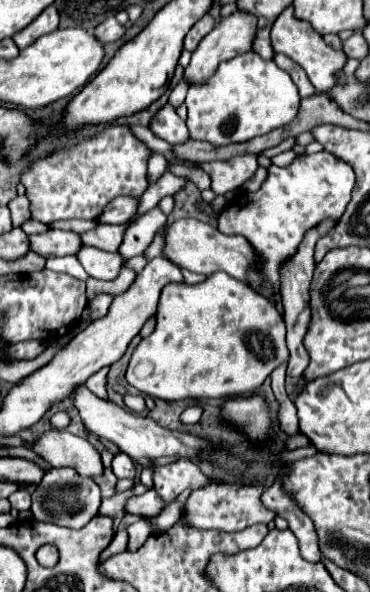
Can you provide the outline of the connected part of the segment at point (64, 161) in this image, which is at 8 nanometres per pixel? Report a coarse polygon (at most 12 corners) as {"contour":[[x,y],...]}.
{"contour":[[110,125],[32,161],[30,217],[94,221],[146,191],[150,149]]}

